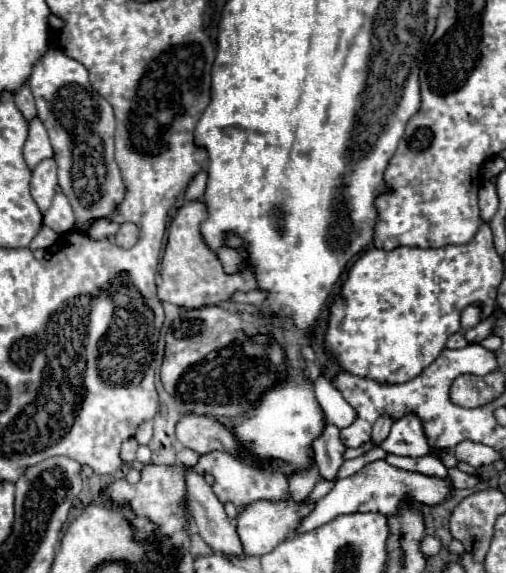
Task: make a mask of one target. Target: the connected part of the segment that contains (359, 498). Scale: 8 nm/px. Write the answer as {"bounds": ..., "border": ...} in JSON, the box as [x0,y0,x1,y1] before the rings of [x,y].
{"bounds":[298,460,452,532],"border":[[[376,460],[368,466],[364,466],[356,474],[336,480],[334,488],[322,500],[316,502],[316,508],[312,510],[312,514],[302,520],[298,532],[314,530],[314,528],[334,520],[336,516],[352,514],[352,512],[378,512],[378,514],[388,516],[388,514],[394,514],[406,502],[406,498],[410,498],[418,504],[436,506],[436,504],[444,502],[450,496],[450,492],[452,492],[450,480],[440,480],[440,478],[430,478],[430,476],[416,474],[416,472],[406,472],[406,470],[390,466],[386,460]]]}

